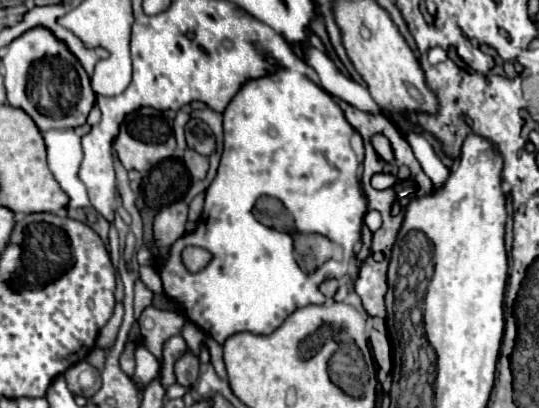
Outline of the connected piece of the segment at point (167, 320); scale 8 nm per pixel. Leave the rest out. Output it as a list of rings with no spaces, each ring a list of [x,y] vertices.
[[[145,308],[139,316],[141,336],[145,348],[161,360],[161,346],[167,338],[181,334],[183,324],[187,322],[187,316],[177,310],[159,310],[159,308]]]

